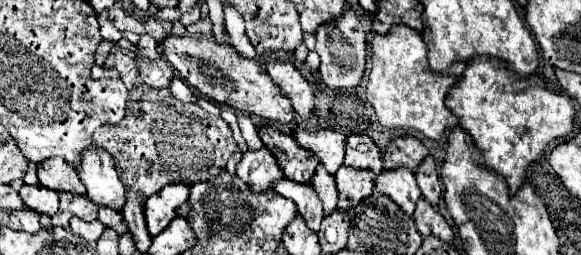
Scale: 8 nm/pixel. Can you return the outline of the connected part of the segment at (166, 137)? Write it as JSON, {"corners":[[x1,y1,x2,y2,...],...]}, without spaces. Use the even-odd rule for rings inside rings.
{"corners":[[112,52,104,68,118,70,120,80,128,88,128,110,118,124,98,128,92,142,112,154,124,184,140,190,144,196,152,196,170,182,194,184,210,180,226,166,236,140,220,116,210,116,196,104,176,100,168,88,144,84,136,58,124,52]]}

